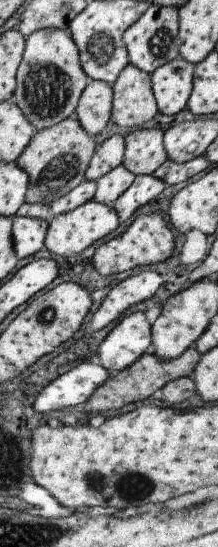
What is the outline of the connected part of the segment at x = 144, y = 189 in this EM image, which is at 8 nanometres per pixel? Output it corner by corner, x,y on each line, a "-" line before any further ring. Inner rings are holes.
152,174
136,175
133,184
111,205
119,215
119,220
129,220
138,208
155,200
167,185

